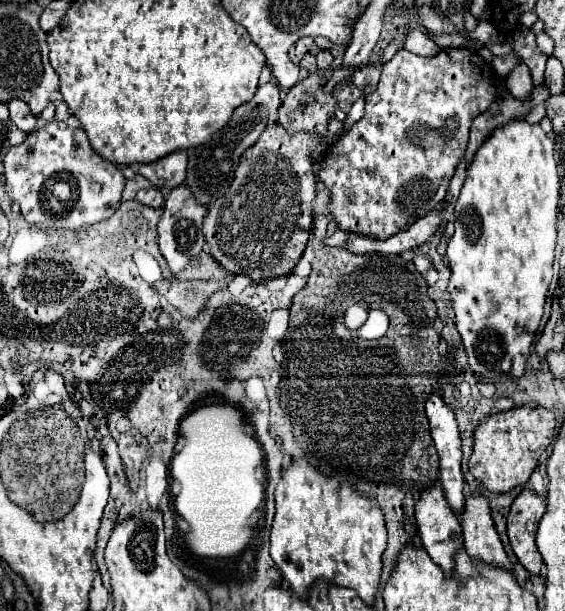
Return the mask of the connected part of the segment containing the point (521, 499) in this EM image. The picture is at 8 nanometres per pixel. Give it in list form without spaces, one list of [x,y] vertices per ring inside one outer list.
[[[525,488],[511,504],[511,512],[507,518],[507,534],[511,548],[519,562],[535,576],[541,572],[543,566],[543,558],[535,546],[535,530],[543,514],[545,500],[533,490]]]

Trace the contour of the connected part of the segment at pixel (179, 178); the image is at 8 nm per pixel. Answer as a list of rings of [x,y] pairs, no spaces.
[[[171,152],[153,164],[141,164],[139,174],[151,180],[157,188],[175,188],[185,180],[187,172],[187,152]]]

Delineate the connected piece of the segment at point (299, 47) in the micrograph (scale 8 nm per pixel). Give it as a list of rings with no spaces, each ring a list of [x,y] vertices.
[[[301,38],[301,40],[289,50],[289,58],[291,58],[295,64],[299,64],[301,58],[313,48],[313,44],[315,44],[315,42],[313,42],[311,38]]]

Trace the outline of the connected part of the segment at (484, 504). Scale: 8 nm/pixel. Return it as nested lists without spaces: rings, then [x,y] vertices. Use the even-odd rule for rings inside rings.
[[[471,494],[465,500],[461,526],[463,526],[463,544],[471,556],[483,562],[505,566],[505,570],[511,572],[511,560],[507,558],[505,548],[499,540],[499,534],[491,518],[491,508],[485,496]]]

